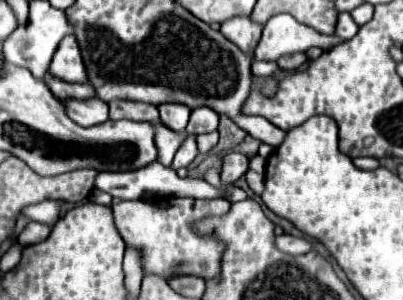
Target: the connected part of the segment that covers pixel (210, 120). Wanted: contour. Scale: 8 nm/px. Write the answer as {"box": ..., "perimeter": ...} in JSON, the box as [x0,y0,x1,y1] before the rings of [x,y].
{"box":[187,106,219,134],"perimeter":[[[199,106],[191,110],[191,118],[187,124],[187,134],[205,134],[205,132],[213,132],[217,130],[219,124],[219,116],[215,114],[215,110],[209,110],[207,106]]]}

